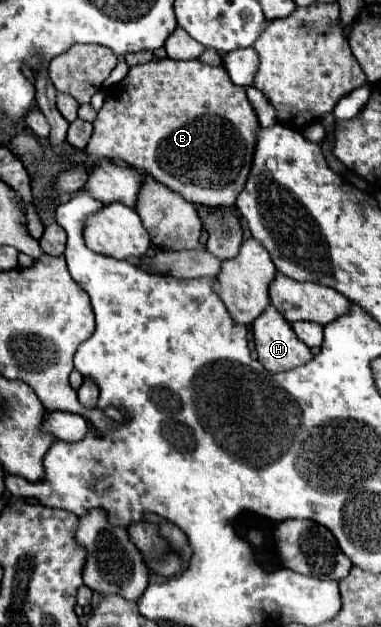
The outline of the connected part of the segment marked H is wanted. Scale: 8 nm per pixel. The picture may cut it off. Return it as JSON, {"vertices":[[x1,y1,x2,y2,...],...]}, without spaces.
{"vertices":[[272,305,252,323,252,335,258,361,272,373,296,369,314,357]]}

